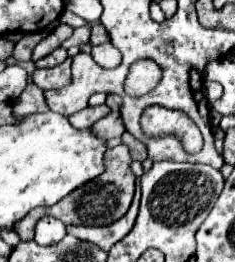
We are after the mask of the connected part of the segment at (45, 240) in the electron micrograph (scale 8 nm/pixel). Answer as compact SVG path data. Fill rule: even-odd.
M46 216L38 220L34 242L38 242L40 246L50 246L50 244L60 242L64 236L66 236L66 226L58 218Z

